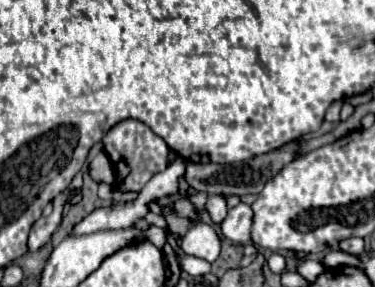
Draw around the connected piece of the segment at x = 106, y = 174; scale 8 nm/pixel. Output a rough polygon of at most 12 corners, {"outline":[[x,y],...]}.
{"outline":[[102,151],[90,163],[98,183],[116,183],[110,157]]}

